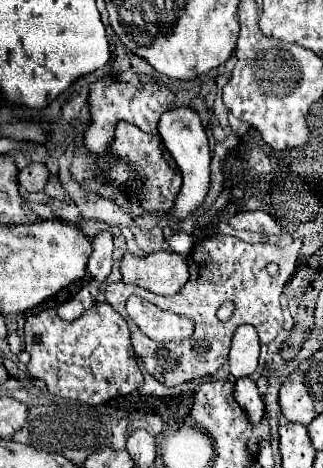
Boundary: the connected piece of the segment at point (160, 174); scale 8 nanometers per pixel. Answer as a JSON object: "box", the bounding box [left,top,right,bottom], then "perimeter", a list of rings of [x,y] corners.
{"box":[111,121,181,211],"perimeter":[[[119,121],[117,129],[115,129],[115,139],[113,139],[113,145],[111,145],[111,153],[129,161],[147,179],[143,199],[141,199],[143,209],[147,209],[147,211],[167,211],[167,209],[171,209],[171,205],[175,203],[175,197],[181,191],[181,175],[177,171],[173,171],[165,163],[165,159],[161,157],[157,135],[149,135],[149,133],[141,131],[137,125],[131,125],[129,121]]]}

